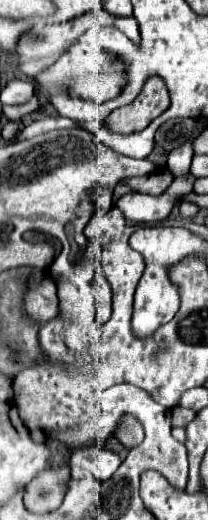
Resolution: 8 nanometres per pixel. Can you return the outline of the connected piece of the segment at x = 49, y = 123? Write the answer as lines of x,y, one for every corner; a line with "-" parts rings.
43,116
23,128
17,136
17,141
33,138
39,134
55,129
76,128
75,121
61,116

